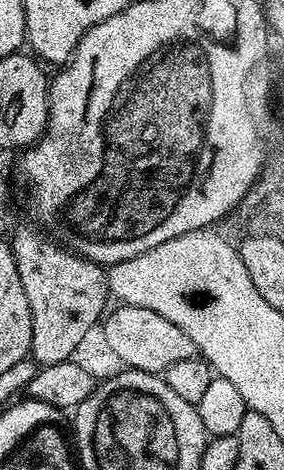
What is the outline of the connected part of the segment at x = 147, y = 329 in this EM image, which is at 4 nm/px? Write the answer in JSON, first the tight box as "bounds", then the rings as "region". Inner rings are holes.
{"bounds":[101,304,197,375],"region":[[[122,304],[115,308],[117,308],[115,312],[112,310],[102,320],[101,331],[103,327],[103,339],[107,342],[108,349],[123,362],[120,364],[124,368],[159,375],[177,361],[196,358],[197,350],[188,334],[177,325],[173,325],[168,318],[161,317],[160,313],[129,304]]]}

